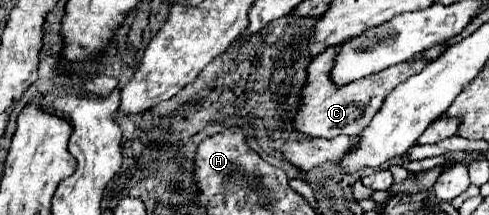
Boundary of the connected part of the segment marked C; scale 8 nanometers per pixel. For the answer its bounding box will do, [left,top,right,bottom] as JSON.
[291,49,427,139]

